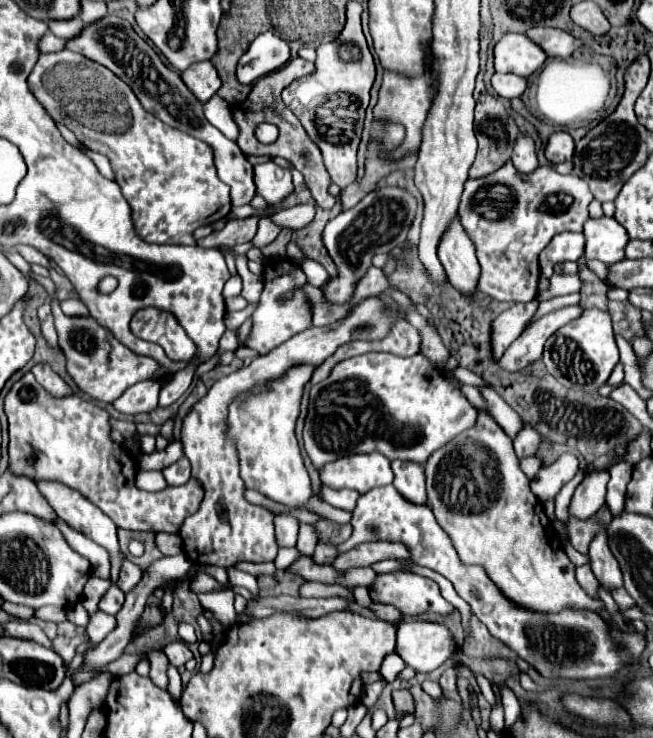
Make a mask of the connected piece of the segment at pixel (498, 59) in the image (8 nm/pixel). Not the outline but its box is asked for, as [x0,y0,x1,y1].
[495,34,547,76]

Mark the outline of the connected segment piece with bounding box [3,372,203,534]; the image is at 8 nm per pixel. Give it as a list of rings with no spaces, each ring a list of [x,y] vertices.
[[[31,372],[23,374],[7,392],[3,402],[7,420],[9,420],[9,468],[15,474],[25,474],[31,480],[57,480],[65,486],[79,490],[87,500],[101,508],[117,528],[137,530],[137,532],[179,532],[181,522],[199,510],[203,492],[201,484],[191,478],[183,486],[167,486],[161,492],[143,492],[133,484],[137,474],[135,458],[121,446],[111,442],[109,432],[109,414],[93,402],[81,400],[77,394],[69,398],[53,398],[43,386],[39,386]]]

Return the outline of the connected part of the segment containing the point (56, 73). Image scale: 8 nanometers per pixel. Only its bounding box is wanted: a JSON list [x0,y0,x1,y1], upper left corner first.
[29,50,231,244]

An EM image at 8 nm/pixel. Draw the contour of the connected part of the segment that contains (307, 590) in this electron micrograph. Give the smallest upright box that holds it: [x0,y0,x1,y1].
[299,582,353,600]

